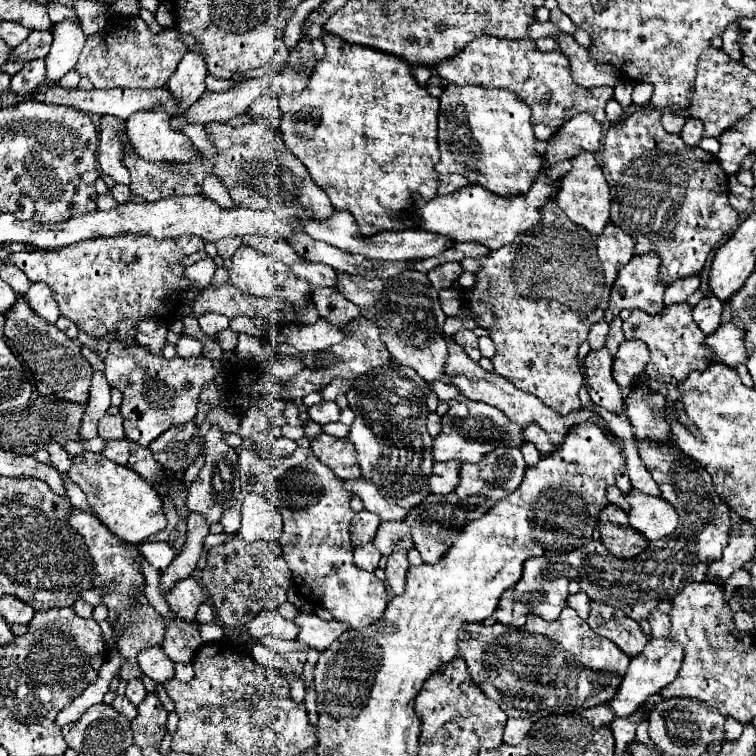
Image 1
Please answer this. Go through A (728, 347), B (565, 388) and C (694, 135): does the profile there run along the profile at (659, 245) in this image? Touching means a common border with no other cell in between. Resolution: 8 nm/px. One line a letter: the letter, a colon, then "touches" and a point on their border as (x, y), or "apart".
A: apart
B: touches (625, 233)
C: touches (685, 142)

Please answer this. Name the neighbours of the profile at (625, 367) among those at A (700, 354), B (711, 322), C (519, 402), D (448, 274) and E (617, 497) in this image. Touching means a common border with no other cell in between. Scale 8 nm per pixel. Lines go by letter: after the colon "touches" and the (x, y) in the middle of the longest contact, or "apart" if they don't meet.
A: touches (647, 347)
B: apart
C: apart
D: apart
E: apart

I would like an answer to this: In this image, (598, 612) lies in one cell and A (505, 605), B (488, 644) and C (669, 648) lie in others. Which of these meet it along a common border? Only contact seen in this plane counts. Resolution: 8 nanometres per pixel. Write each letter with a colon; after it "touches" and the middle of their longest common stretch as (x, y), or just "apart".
A: apart
B: touches (608, 640)
C: touches (642, 649)

